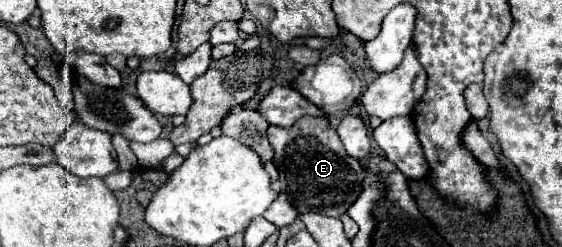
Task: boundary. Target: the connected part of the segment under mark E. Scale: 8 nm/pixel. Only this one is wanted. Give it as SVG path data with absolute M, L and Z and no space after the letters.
M306 116L294 128L268 126L268 142L274 148L274 164L278 168L278 186L288 202L300 212L316 210L332 218L340 218L354 204L362 190L364 170L360 162L346 154L338 132L324 116Z

